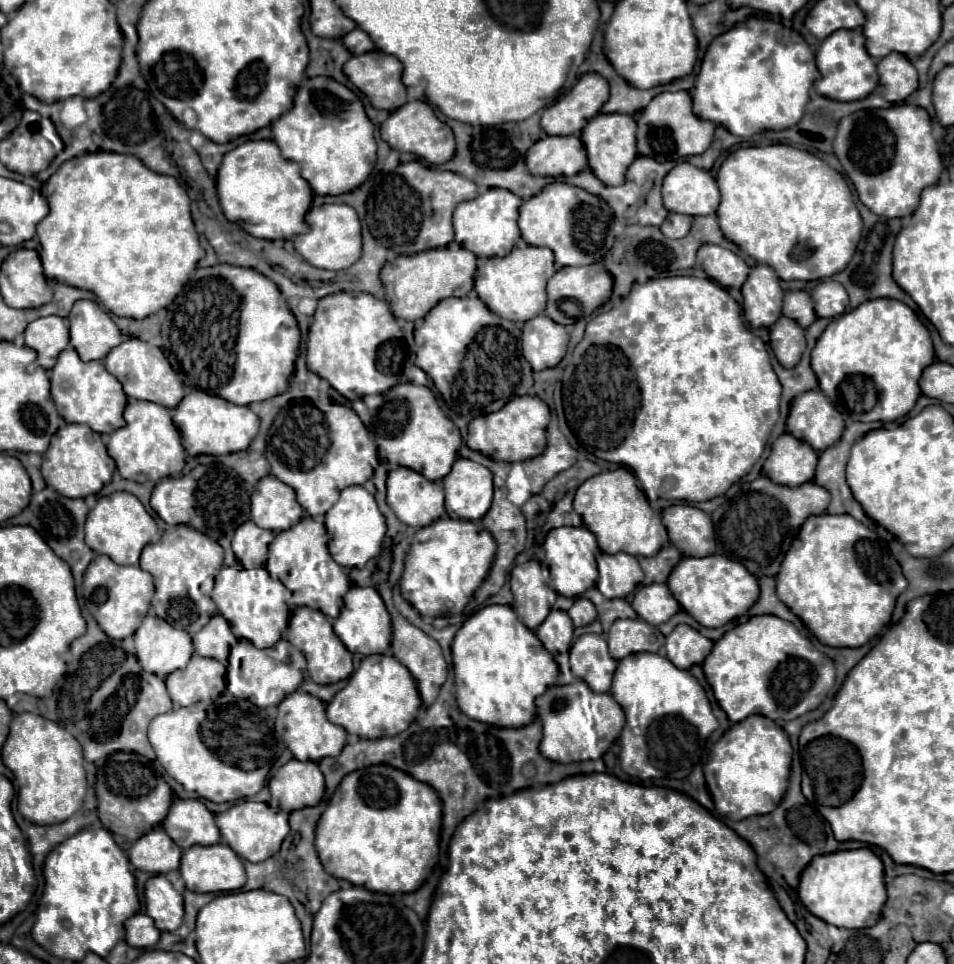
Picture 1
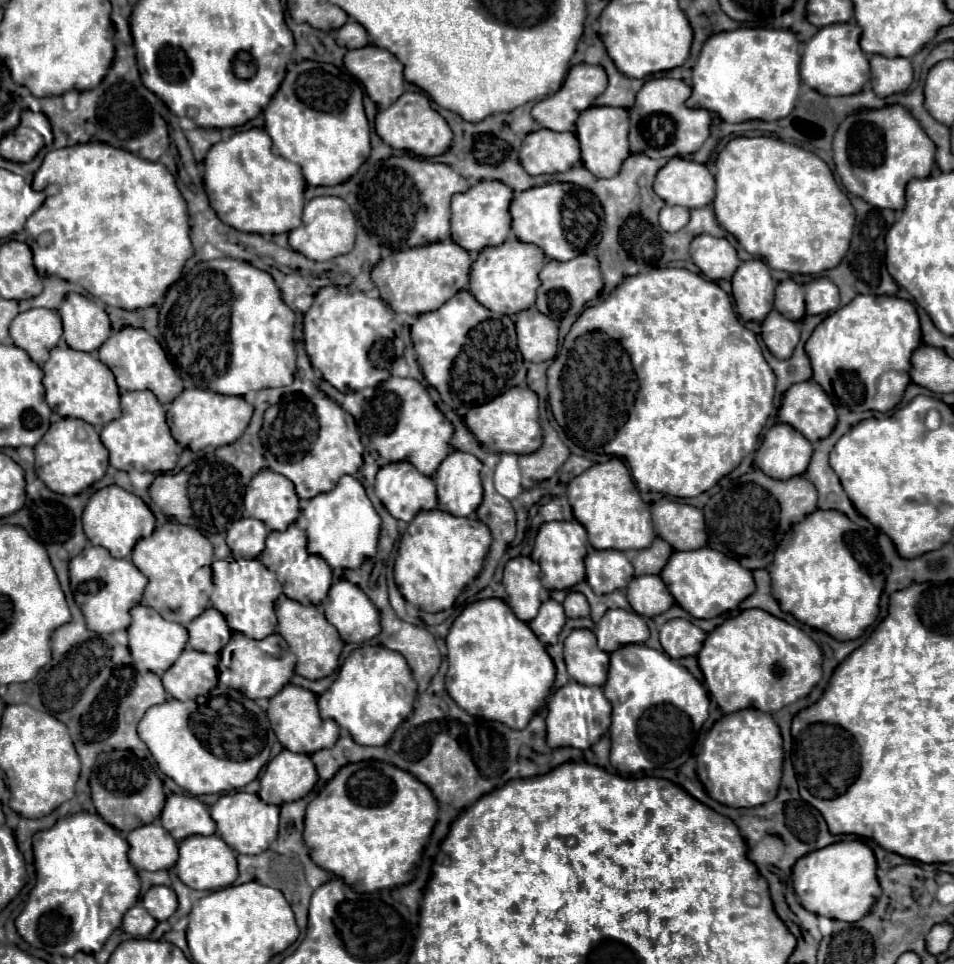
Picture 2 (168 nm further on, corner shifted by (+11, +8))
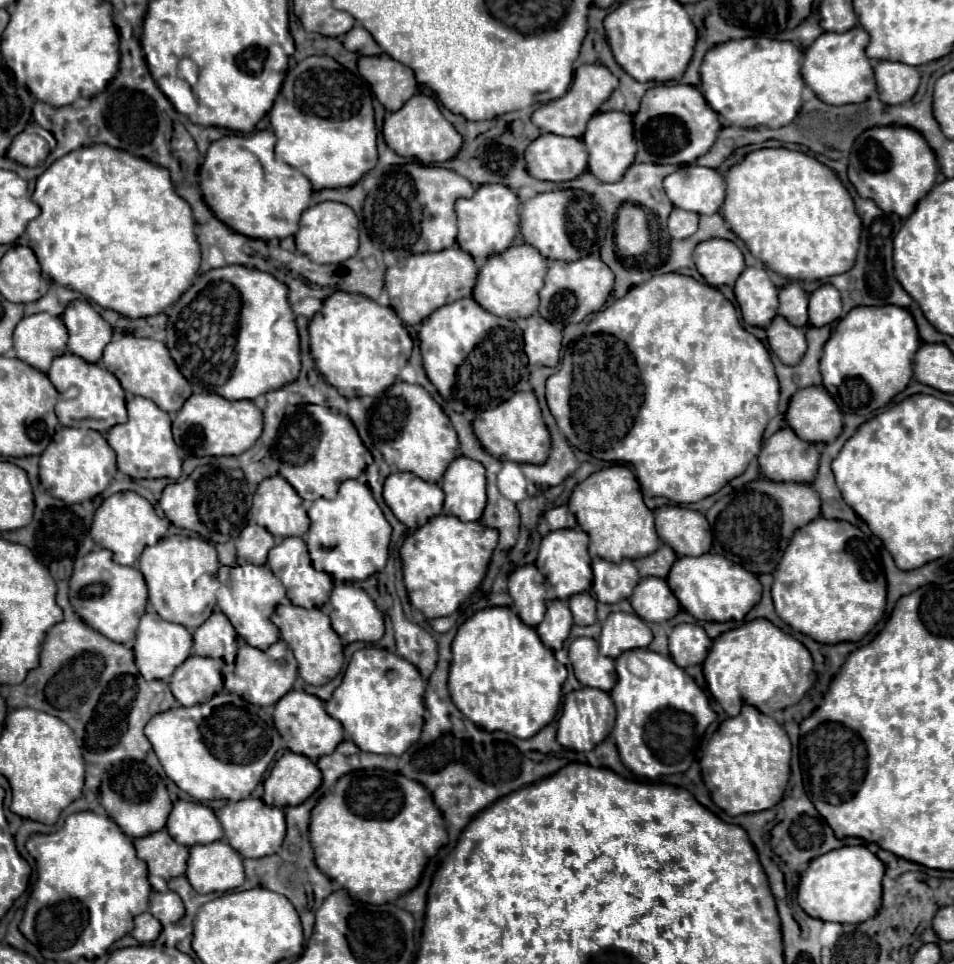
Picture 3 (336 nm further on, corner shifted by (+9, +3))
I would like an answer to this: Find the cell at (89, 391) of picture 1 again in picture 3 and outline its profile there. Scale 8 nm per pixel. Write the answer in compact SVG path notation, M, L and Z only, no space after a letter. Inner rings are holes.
M64 353L52 361L48 377L60 391L56 415L64 427L82 427L106 433L110 427L126 421L124 389L120 387L120 381L102 365L88 363L72 353Z

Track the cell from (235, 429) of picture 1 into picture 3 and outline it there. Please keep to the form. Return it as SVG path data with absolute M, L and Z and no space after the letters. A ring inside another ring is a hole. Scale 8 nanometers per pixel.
M198 393L186 399L172 421L172 433L178 447L186 453L202 455L240 455L250 449L262 433L262 411L252 401L228 401L216 393Z

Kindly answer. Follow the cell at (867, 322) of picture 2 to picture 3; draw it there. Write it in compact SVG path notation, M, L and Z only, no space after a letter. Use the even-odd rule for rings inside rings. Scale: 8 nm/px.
M896 305L854 307L824 343L820 373L826 391L842 413L870 415L886 407L912 379L912 357L920 347L918 329L908 309Z

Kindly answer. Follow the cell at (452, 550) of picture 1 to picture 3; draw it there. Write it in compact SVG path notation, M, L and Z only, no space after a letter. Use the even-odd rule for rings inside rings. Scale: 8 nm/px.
M438 515L428 519L428 523L416 529L414 535L406 537L400 549L404 585L410 603L428 619L452 615L484 579L496 543L496 529L484 527L478 521L464 523L452 515Z

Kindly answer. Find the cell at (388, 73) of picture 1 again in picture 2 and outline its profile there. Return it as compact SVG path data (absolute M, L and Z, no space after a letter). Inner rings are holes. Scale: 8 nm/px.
M378 46L348 50L344 64L364 82L370 100L382 110L392 106L404 92L404 64L388 50Z

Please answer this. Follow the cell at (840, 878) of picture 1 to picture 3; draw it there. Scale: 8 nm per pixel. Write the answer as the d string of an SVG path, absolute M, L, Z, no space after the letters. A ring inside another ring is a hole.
M864 845L858 847L840 847L834 851L828 851L816 859L810 861L808 869L802 873L800 877L800 885L798 885L798 905L816 919L822 921L836 921L836 923L862 923L866 919L870 919L880 903L882 903L882 881L884 877L884 863L870 853Z

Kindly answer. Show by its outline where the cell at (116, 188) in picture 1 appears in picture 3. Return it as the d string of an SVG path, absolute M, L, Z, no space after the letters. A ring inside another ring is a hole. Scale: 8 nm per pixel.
M100 143L100 145L80 147L80 149L76 149L76 151L70 151L70 153L68 153L68 155L64 155L64 157L56 159L56 161L54 161L54 163L52 163L52 165L50 165L50 167L48 167L40 177L38 177L34 195L32 195L32 201L40 205L42 213L40 213L34 221L30 221L30 223L28 223L25 233L18 239L17 244L30 247L30 249L36 253L38 263L40 263L40 269L42 269L42 277L48 281L49 288L52 283L72 287L74 291L82 293L84 297L88 297L90 301L98 303L98 305L100 305L100 307L104 307L104 309L112 309L112 311L116 311L116 313L120 313L120 315L126 315L126 317L130 317L130 319L138 319L138 317L150 317L150 315L158 315L158 313L162 313L168 305L172 305L176 299L180 299L180 295L182 295L182 293L192 285L192 279L196 277L196 271L198 271L198 267L200 267L200 247L198 247L196 233L194 233L194 217L192 217L192 209L190 209L190 205L188 205L188 203L186 203L186 201L184 201L184 199L174 191L174 185L172 185L172 181L170 181L170 173L168 173L168 169L164 169L164 167L160 167L160 165L156 165L156 163L150 163L150 161L146 161L146 159L142 159L142 157L134 157L134 155L130 155L130 153L126 153L126 151L120 151L120 149L114 149L114 147L108 147L108 145L102 145L102 143Z

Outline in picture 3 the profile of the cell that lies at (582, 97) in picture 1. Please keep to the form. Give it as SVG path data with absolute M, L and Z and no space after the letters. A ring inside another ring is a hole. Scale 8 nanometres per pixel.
M580 65L576 69L574 83L568 89L568 93L560 99L554 99L554 101L542 105L540 109L536 109L532 115L532 123L538 125L538 129L542 133L554 133L554 135L580 139L588 119L600 109L600 105L608 99L608 95L614 89L616 89L616 77L604 65Z

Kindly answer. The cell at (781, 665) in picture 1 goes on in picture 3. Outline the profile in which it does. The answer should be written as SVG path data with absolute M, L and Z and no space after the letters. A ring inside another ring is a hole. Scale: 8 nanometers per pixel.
M754 619L722 633L714 639L702 667L712 697L730 717L738 715L744 705L752 705L764 715L786 709L798 703L816 681L810 651L768 619Z

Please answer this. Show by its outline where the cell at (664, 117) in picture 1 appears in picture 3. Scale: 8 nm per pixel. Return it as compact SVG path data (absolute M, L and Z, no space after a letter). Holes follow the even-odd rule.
M658 85L646 91L640 111L634 115L634 139L638 143L636 161L688 165L702 157L720 131L718 115L704 103L702 93L692 85Z

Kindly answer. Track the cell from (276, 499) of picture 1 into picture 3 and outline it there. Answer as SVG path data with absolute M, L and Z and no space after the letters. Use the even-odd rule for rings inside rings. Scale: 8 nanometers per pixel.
M280 475L268 477L258 485L250 513L274 537L302 537L310 525L300 495Z

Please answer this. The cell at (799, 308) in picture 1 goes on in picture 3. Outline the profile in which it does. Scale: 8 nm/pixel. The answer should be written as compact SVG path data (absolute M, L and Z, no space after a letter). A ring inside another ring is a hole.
M788 283L780 289L778 313L788 319L794 327L808 325L808 295L798 283Z

